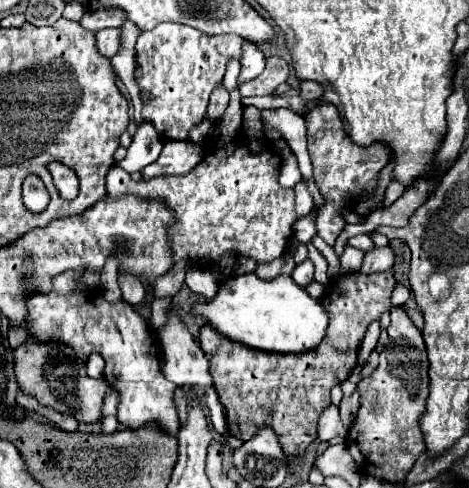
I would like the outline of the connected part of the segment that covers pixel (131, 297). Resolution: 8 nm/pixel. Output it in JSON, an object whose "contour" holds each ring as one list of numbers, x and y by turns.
{"contour":[[119,274,117,278,119,288,121,288,123,299,133,306,141,304,145,298,146,290,143,284,137,280,135,274]]}

